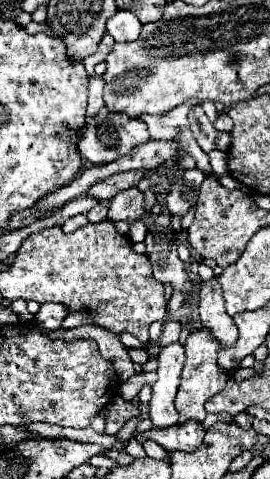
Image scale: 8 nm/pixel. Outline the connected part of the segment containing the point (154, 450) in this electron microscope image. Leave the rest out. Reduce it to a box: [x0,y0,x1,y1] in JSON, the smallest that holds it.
[143,440,167,460]

